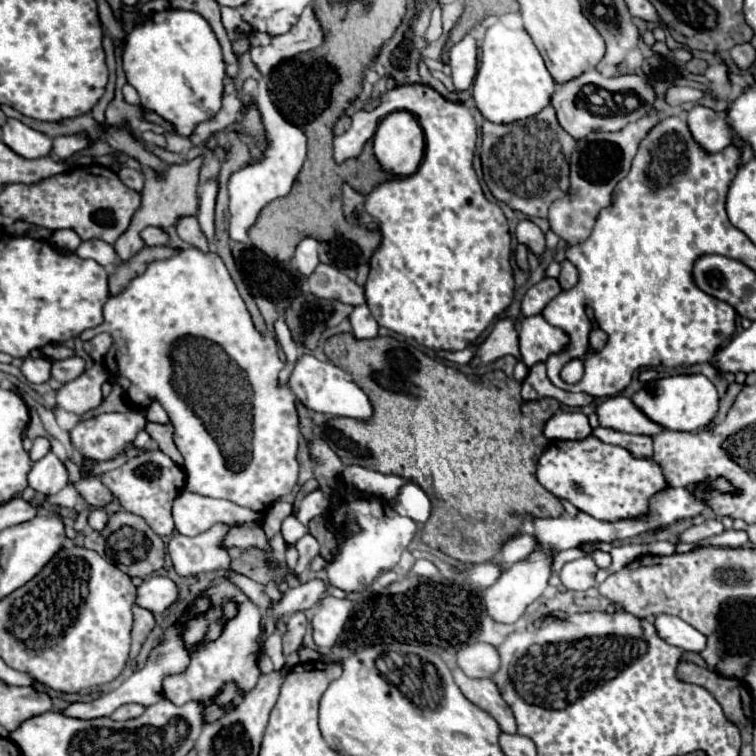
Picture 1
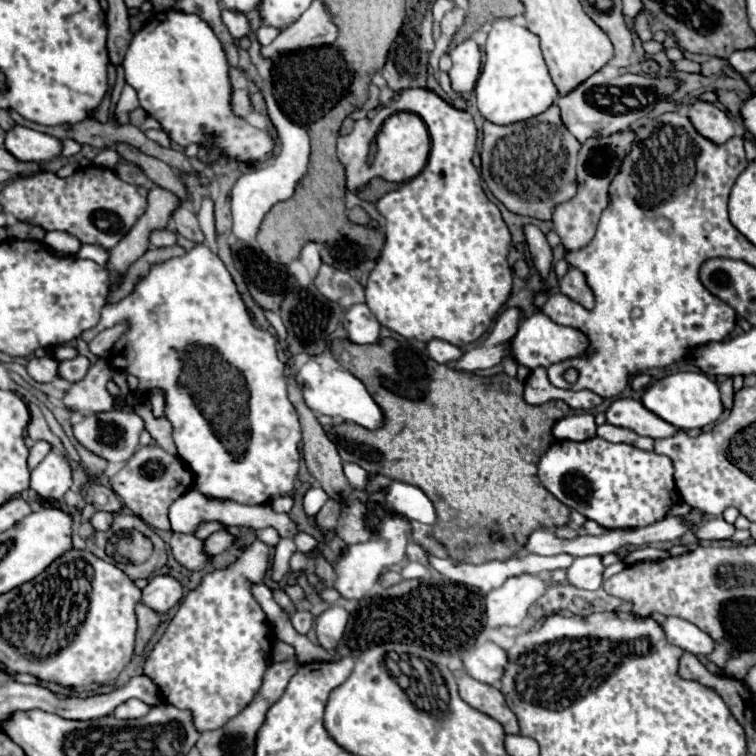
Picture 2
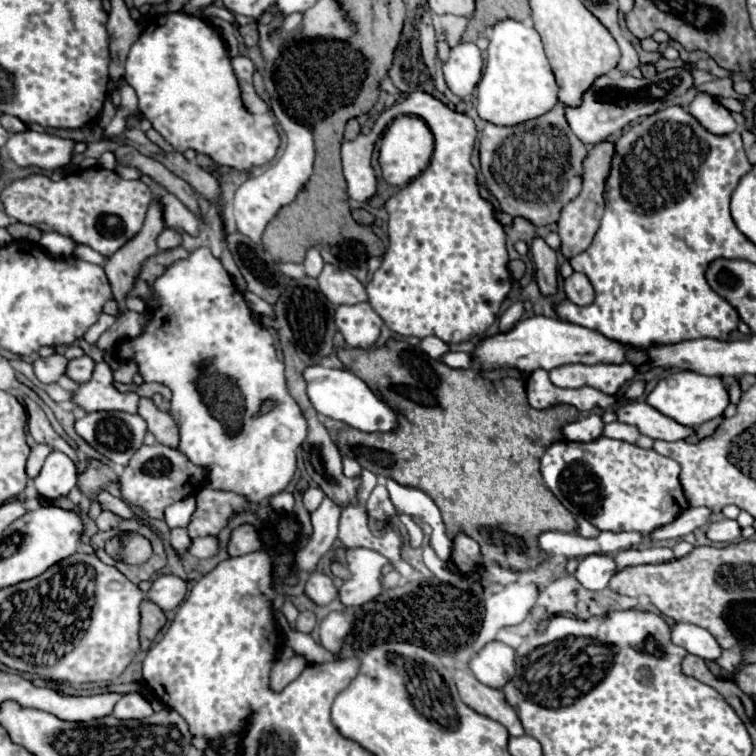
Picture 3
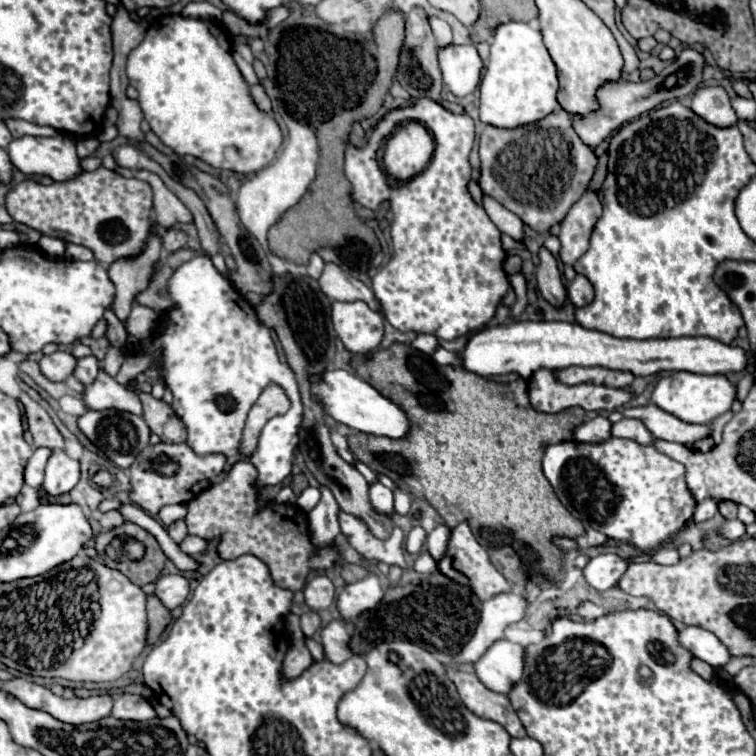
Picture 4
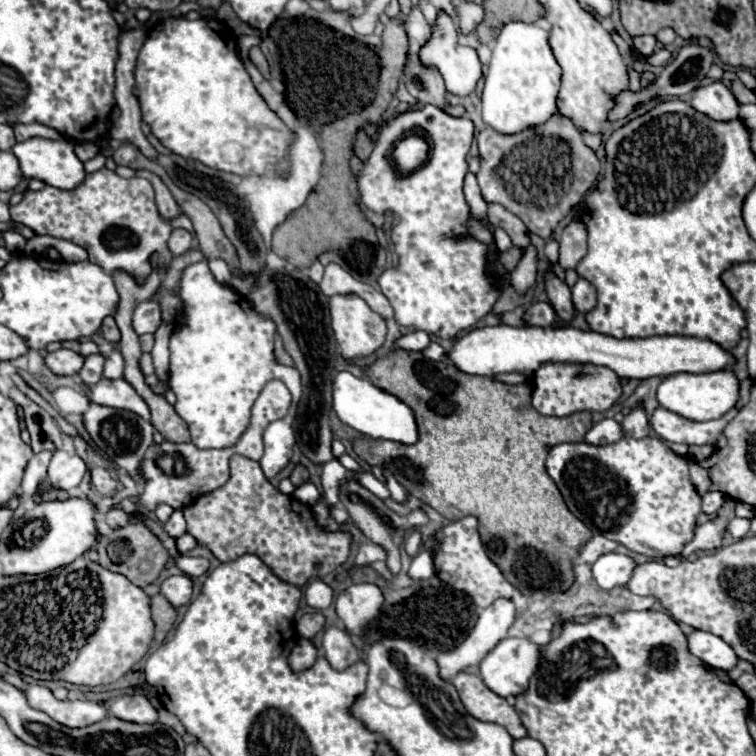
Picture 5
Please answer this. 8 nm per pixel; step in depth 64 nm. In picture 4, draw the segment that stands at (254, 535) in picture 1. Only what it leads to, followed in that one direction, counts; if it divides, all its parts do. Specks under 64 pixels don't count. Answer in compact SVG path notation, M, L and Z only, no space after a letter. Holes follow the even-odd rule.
M188 536L182 544L180 544L182 552L186 552L188 556L196 556L196 554L204 554L208 550L208 540L198 538L198 536Z

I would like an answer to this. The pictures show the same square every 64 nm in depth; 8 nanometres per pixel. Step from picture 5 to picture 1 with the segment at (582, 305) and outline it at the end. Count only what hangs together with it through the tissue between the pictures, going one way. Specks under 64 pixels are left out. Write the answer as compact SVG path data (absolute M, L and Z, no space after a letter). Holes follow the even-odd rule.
M568 260L562 262L562 270L560 270L560 276L558 276L558 282L560 282L562 290L568 290L578 282L578 270L572 266L572 262L568 262Z

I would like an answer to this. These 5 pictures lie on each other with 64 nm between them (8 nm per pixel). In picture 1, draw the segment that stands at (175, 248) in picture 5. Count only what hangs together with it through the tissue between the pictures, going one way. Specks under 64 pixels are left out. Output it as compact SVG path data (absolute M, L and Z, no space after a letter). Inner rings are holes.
M144 228L140 232L146 246L164 246L168 244L168 234L162 228Z

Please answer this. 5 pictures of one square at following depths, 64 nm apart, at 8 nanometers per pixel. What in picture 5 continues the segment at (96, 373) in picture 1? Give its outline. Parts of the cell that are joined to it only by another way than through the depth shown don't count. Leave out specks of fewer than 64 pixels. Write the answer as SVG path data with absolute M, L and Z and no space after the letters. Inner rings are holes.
M100 378L100 382L90 386L90 402L100 406L130 410L142 416L144 420L150 420L150 410L146 402L136 394L136 390L124 378L118 378L118 380Z

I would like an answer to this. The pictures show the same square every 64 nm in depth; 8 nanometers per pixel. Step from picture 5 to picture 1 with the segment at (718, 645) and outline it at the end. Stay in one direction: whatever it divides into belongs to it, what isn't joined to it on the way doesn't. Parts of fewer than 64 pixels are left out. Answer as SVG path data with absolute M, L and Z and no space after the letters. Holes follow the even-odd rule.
M658 614L654 620L654 628L664 642L682 650L702 652L706 648L706 636L676 616Z

